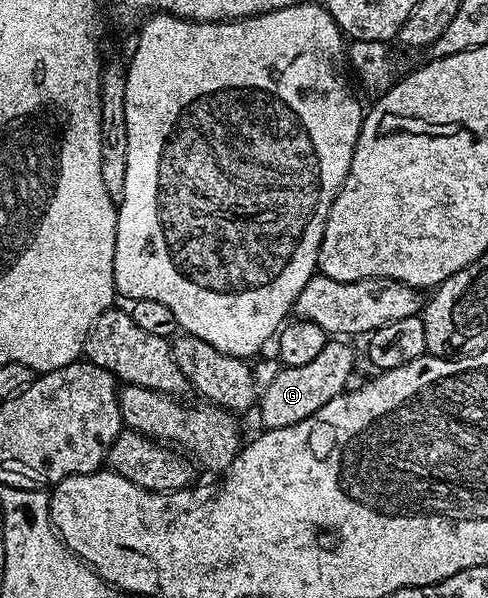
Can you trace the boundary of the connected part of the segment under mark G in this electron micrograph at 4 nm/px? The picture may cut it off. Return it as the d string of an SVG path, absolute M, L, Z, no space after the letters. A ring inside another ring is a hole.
M342 338L327 339L324 350L312 358L312 362L304 366L282 366L276 378L268 382L266 387L261 389L256 400L256 413L262 419L261 427L283 428L284 426L296 426L296 422L304 422L320 406L328 406L332 398L347 391L346 379L354 372L354 352L349 348L347 341Z

